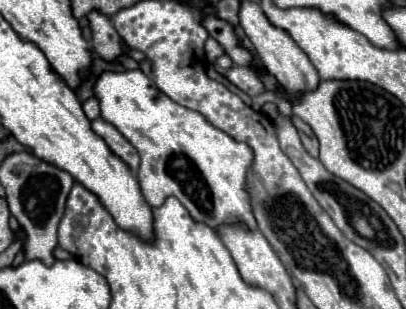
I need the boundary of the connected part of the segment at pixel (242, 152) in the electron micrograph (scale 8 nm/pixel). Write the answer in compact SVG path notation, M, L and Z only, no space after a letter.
M141 70L103 72L95 80L93 90L101 106L101 118L113 124L139 152L141 166L137 172L137 182L149 206L161 206L167 196L175 196L195 220L207 222L207 226L211 228L217 228L219 224L225 222L245 222L251 230L257 228L249 204L249 194L245 190L245 176L247 168L253 162L253 150L245 142L237 142L223 130L215 128L209 120L205 120L201 112L189 110L173 102L157 88L155 80L145 76Z

